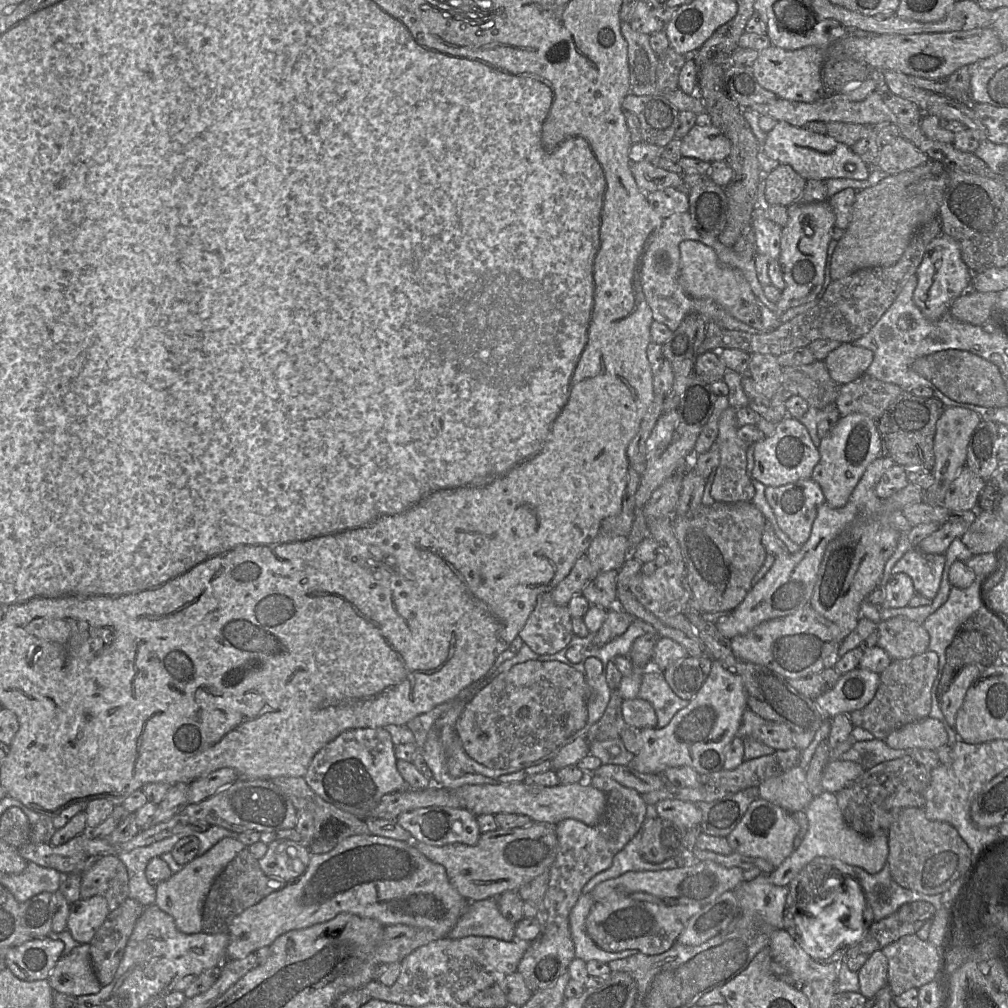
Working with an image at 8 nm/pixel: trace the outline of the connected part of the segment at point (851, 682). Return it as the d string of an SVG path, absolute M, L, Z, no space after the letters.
M858 667L841 675L836 685L815 702L826 719L850 714L872 701L879 684L879 674Z

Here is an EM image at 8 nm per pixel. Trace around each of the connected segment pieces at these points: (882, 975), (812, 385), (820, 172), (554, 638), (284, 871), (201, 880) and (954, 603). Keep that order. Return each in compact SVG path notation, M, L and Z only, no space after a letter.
M882 951L869 955L865 964L858 971L860 993L872 998L881 988L887 985L888 961Z
M817 360L807 365L784 367L782 386L818 409L835 404L840 387L831 378L824 361Z
M777 121L773 129L767 132L761 150L777 162L790 165L805 180L866 180L869 176L869 167L849 146L826 134L812 132L806 127L796 127L786 121Z
M544 592L518 636L538 655L555 654L573 637L571 619L567 606L555 604L551 592Z
M277 839L268 844L268 850L259 864L266 875L281 878L287 883L305 872L310 858L310 850L303 843Z
M224 837L201 856L196 856L183 869L156 886L155 904L164 912L171 915L176 927L185 934L202 932L202 911L208 892L230 861L246 848L237 838Z
M976 576L966 589L951 586L947 601L923 623L930 637L928 651L935 652L939 658L937 677L931 689L932 699L937 697L937 688L946 664L946 649L962 626L982 609L980 595L984 583L985 578Z

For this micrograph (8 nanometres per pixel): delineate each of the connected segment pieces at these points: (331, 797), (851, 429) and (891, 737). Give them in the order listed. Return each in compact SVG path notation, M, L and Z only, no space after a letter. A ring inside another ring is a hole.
M384 727L344 731L315 754L304 778L312 791L328 803L360 819L375 819L370 818L372 810L385 794L406 789L406 782L396 767L394 746Z
M852 413L840 417L831 432L821 439L820 460L815 466L812 479L816 481L832 508L845 506L868 465L881 456L881 443L876 421L865 414Z
M926 717L891 732L884 740L893 749L926 749L936 751L947 745L948 735L943 724L933 717Z

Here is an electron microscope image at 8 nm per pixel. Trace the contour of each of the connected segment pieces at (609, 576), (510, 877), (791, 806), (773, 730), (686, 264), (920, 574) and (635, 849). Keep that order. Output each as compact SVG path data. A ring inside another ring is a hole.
M610 570L601 573L585 585L581 594L588 600L590 605L604 609L616 606L617 572L616 570Z
M533 822L523 828L498 828L482 833L475 846L460 843L444 846L416 841L412 843L429 860L445 868L450 883L469 902L497 898L507 891L516 892L549 869L558 851L555 825Z
M799 765L766 779L757 788L761 799L789 813L805 811L814 798L807 787L806 772Z
M749 708L743 713L737 736L753 738L775 751L795 747L792 731L788 726L783 723L765 720Z
M684 240L680 243L679 249L678 280L686 294L697 299L709 299L737 320L762 332L770 332L781 324L777 314L753 293L742 272L738 268L721 262L713 248L698 241Z
M912 547L894 565L891 575L908 575L915 593L933 600L940 588L945 562L945 554L928 554Z
M643 826L637 834L625 845L625 847L613 857L611 866L592 877L582 888L582 895L590 893L595 886L609 879L617 878L626 872L635 871L660 871L678 868L682 865L682 858L673 858L662 863L649 863L639 854L640 841L643 834Z

